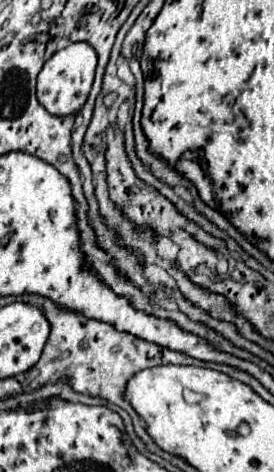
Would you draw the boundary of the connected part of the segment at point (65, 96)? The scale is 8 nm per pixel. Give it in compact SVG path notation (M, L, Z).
M70 43L68 47L56 51L42 67L42 71L38 73L38 83L36 83L36 95L38 101L46 107L48 113L52 115L72 115L76 113L92 87L94 81L94 69L96 69L96 53L88 43Z

